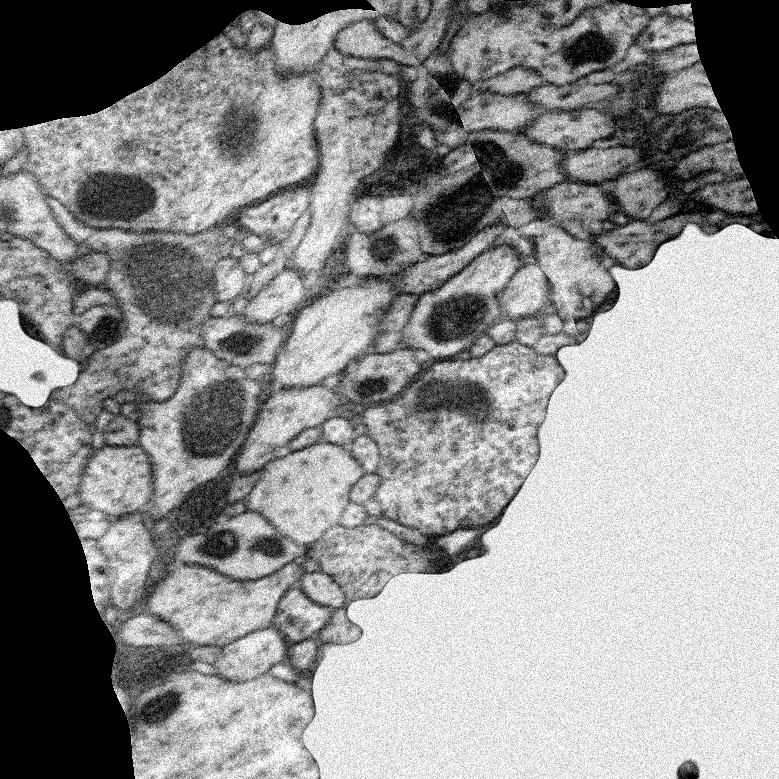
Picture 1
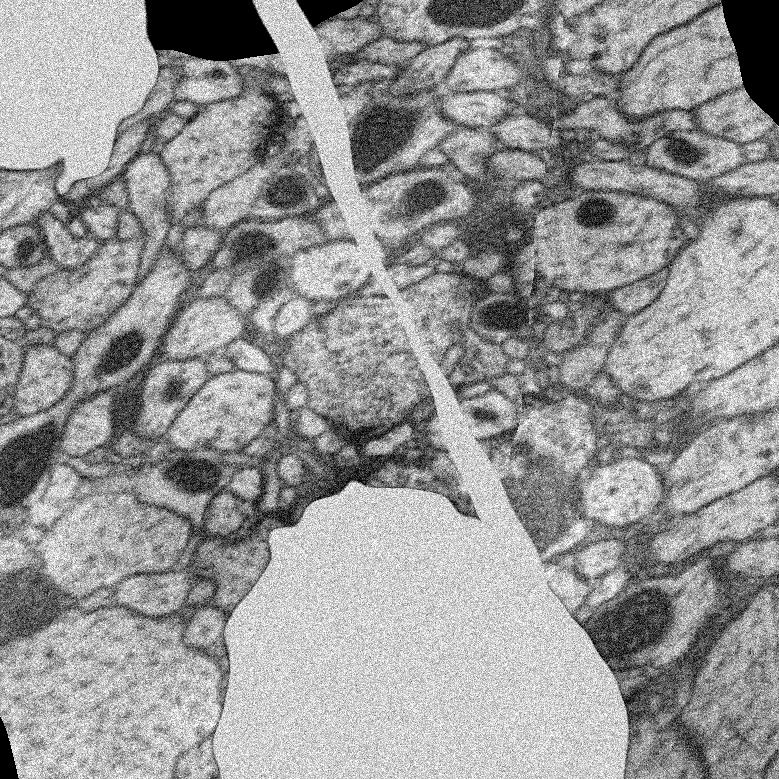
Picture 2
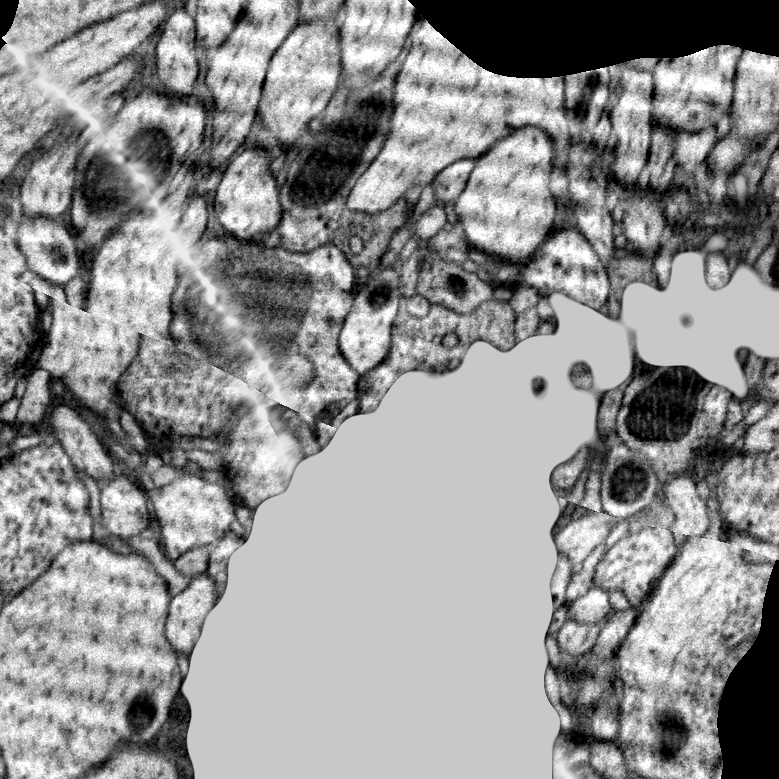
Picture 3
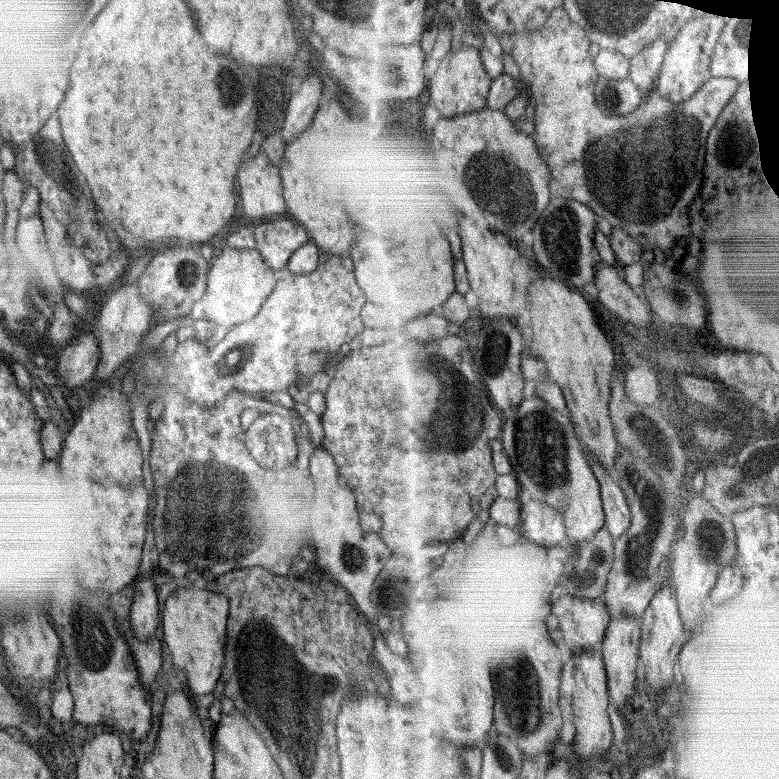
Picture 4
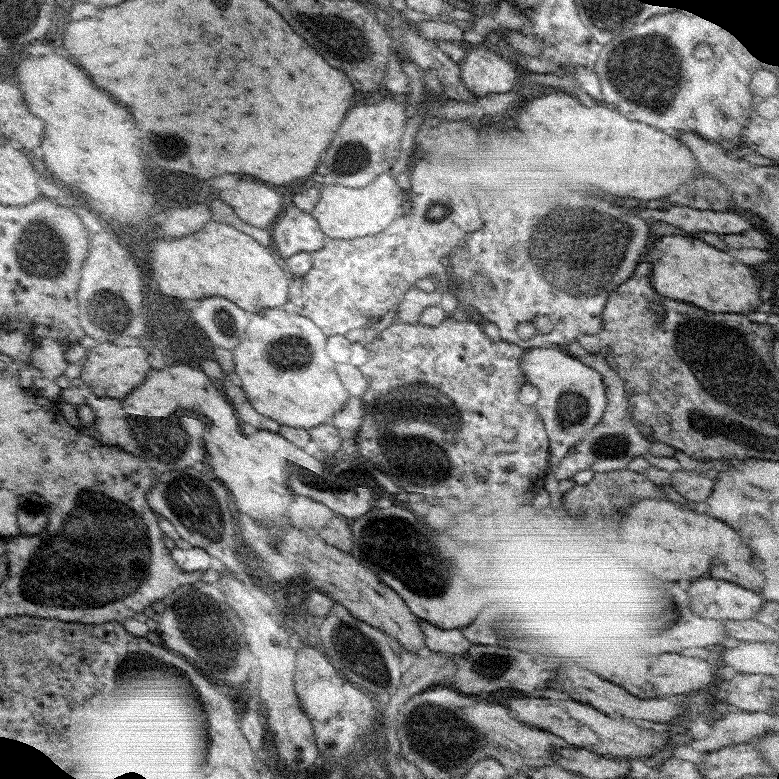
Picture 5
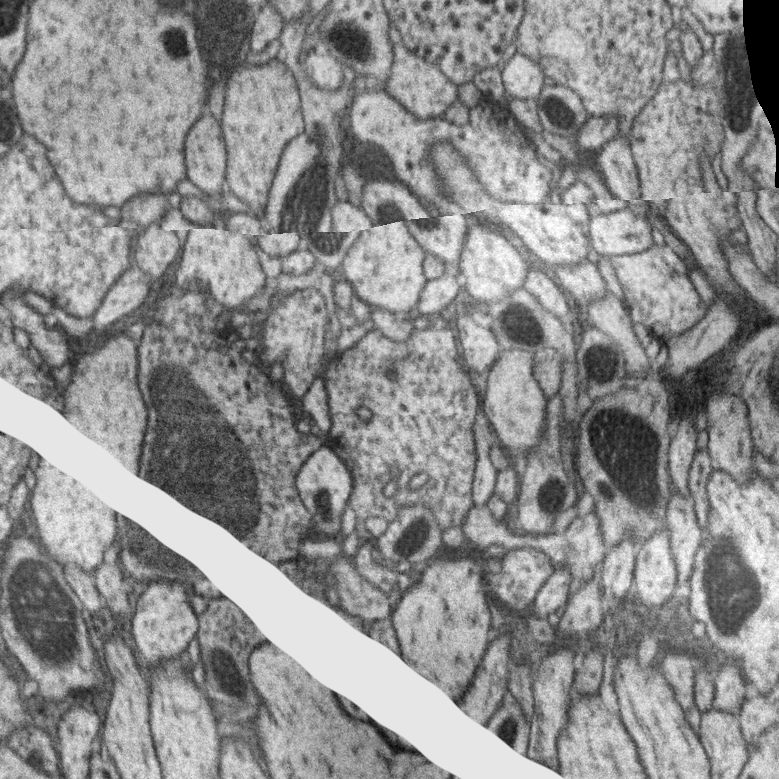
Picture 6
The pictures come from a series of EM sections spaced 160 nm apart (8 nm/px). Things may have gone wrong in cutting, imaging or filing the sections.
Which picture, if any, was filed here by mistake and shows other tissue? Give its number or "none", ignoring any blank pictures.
none

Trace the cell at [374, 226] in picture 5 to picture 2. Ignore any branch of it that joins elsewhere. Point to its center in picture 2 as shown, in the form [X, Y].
[251, 575]

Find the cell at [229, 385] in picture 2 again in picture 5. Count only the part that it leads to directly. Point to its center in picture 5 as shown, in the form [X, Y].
[281, 361]

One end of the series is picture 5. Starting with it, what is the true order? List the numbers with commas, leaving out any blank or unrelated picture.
5, 4, 1, 3, 6, 2

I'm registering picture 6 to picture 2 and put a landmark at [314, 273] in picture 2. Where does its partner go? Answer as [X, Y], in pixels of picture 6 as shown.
[515, 364]

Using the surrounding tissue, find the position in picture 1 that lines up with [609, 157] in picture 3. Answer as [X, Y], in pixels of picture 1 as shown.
[685, 217]

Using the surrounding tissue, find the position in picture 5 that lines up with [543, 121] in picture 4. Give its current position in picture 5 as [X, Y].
[76, 455]

